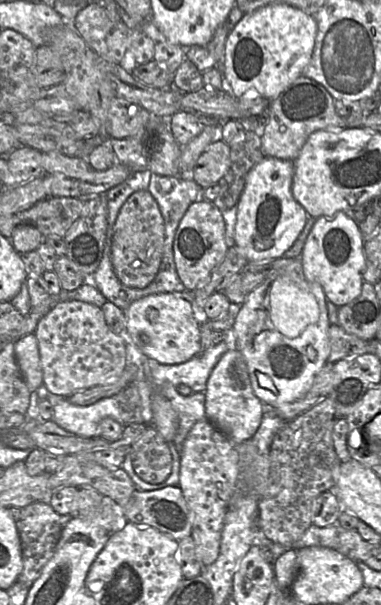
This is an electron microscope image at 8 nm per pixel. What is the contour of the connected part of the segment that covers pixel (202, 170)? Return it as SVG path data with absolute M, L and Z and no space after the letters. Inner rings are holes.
M212 142L198 158L192 179L202 189L218 183L230 171L230 146L226 142Z

